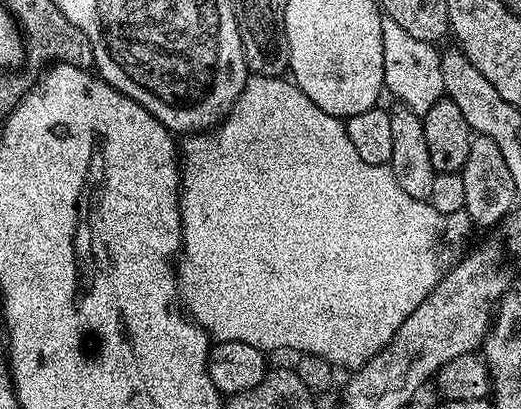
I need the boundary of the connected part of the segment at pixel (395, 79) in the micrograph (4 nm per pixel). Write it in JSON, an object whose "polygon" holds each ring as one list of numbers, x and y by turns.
{"polygon":[[385,19,383,27,383,79,385,89,393,97,398,97,400,104,413,113,424,115,435,107,435,103,442,100,443,71,441,70,441,53,438,46,430,41,415,39,415,35,403,31,399,23]]}

